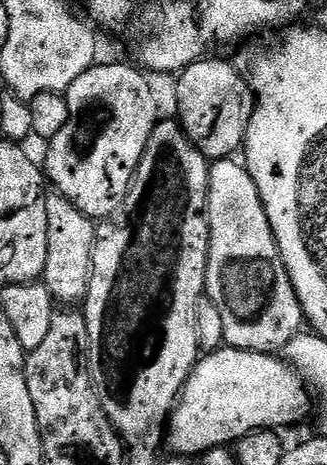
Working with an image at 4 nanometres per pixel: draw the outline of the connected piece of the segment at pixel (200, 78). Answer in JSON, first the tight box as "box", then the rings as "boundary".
{"box":[175,57,255,161],"boundary":[[[204,57],[189,64],[184,71],[178,72],[175,83],[175,99],[179,102],[178,122],[182,123],[183,131],[191,138],[191,143],[208,161],[232,158],[242,148],[249,121],[253,117],[255,108],[255,93],[251,84],[231,63],[223,59]]]}

